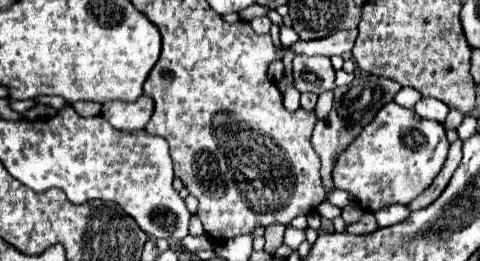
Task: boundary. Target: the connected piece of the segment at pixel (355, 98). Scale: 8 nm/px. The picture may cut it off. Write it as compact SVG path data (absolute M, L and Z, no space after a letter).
M356 70L356 78L350 86L336 88L334 106L332 106L328 118L318 120L316 126L314 126L314 132L312 132L312 148L322 160L322 182L324 182L326 188L334 186L332 184L332 166L334 166L338 154L356 138L356 134L362 130L362 126L366 126L384 104L394 100L394 96L400 88L402 86L398 86L396 80L366 74L366 72L360 72L360 70Z

